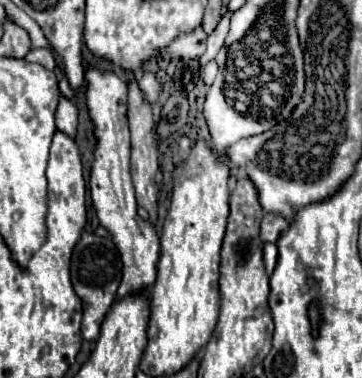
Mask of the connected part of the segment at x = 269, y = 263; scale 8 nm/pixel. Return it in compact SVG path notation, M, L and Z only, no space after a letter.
M272 243L264 245L264 263L266 263L266 271L272 273L276 263L278 263L278 249Z

